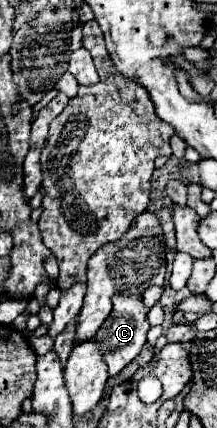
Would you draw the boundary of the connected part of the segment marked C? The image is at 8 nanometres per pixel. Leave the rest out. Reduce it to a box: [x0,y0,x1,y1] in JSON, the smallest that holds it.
[95,295,149,377]

